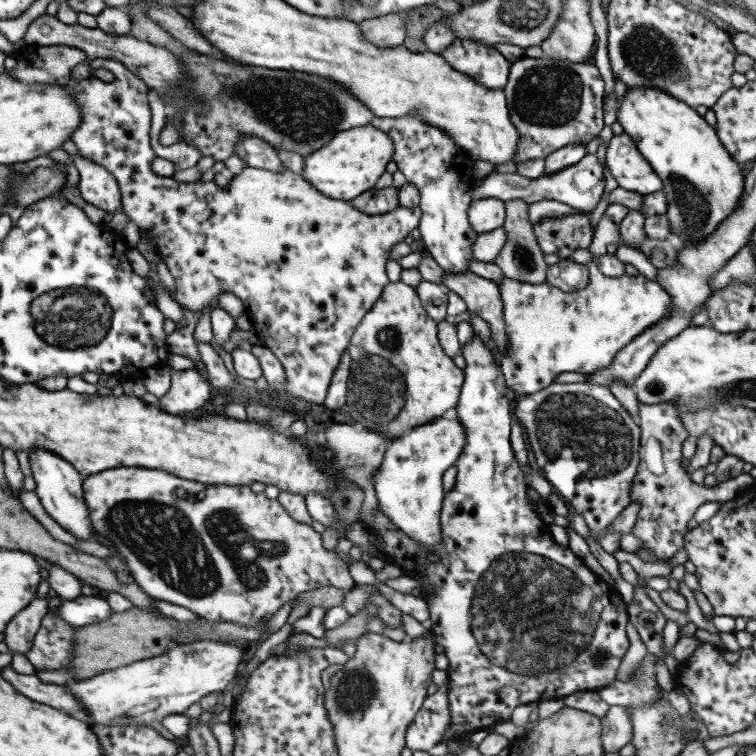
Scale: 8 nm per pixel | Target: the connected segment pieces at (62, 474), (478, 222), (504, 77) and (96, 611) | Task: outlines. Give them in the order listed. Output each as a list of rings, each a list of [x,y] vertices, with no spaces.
[[[34,448],[34,450],[28,450],[28,453],[32,476],[35,480],[34,492],[50,518],[58,522],[62,528],[66,528],[78,540],[86,540],[86,542],[97,540],[92,529],[88,505],[84,501],[84,489],[82,489],[84,476],[72,464],[52,454],[48,448],[46,450]]]
[[[494,197],[472,200],[467,216],[478,234],[496,230],[506,221],[505,202]]]
[[[454,39],[443,51],[439,52],[454,70],[489,90],[504,89],[508,83],[511,62],[508,61],[493,45],[484,45],[468,39]]]
[[[95,595],[63,600],[62,607],[58,610],[59,616],[76,628],[109,620],[113,614],[107,600]]]

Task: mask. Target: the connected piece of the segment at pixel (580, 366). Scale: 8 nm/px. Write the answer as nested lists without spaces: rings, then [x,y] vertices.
[[[605,213],[600,218],[592,242],[588,249],[594,255],[588,267],[588,284],[586,288],[563,293],[557,286],[548,283],[535,285],[520,282],[508,277],[498,284],[504,314],[504,324],[508,332],[507,354],[501,358],[500,368],[506,378],[506,385],[513,388],[519,395],[536,394],[544,387],[555,382],[556,377],[562,372],[580,372],[580,374],[593,373],[602,367],[608,367],[616,354],[628,345],[636,336],[644,333],[648,327],[664,320],[666,315],[672,313],[674,304],[670,294],[652,279],[644,275],[622,276],[612,278],[600,272],[597,267],[597,258],[606,254],[610,244],[621,244],[619,224],[613,222]]]

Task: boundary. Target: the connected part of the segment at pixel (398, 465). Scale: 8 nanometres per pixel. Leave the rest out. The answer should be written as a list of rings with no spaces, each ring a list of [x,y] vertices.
[[[438,417],[414,427],[412,431],[394,440],[386,449],[382,464],[374,477],[379,509],[404,533],[420,545],[442,544],[440,517],[444,498],[442,474],[456,464],[466,445],[464,426],[456,419]]]

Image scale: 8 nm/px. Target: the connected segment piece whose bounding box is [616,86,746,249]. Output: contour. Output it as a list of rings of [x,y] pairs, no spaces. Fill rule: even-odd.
[[[645,86],[628,88],[616,110],[617,122],[624,128],[623,132],[635,142],[641,156],[662,179],[662,191],[668,199],[668,211],[665,216],[670,220],[672,229],[669,241],[676,249],[686,243],[704,241],[732,214],[735,206],[739,206],[740,197],[744,194],[745,166],[736,162],[724,149],[716,135],[715,127],[709,126],[694,108],[662,90]]]

